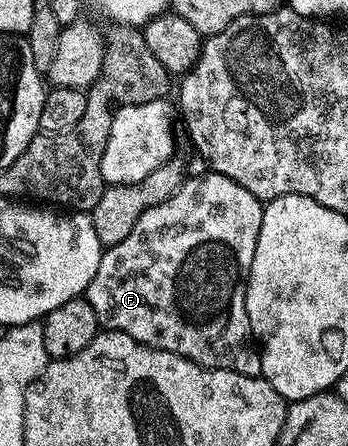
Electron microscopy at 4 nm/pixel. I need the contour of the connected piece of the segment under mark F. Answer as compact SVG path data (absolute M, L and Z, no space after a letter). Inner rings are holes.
M211 170L205 172L205 176L196 176L193 180L192 177L185 179L170 198L166 198L158 206L150 206L150 210L146 210L142 214L142 218L138 218L138 222L134 222L134 230L130 230L130 234L126 234L126 238L122 238L122 242L103 249L97 273L94 274L86 291L86 298L90 302L90 306L94 306L94 314L98 318L101 329L125 332L139 344L173 352L182 358L193 360L195 364L200 364L203 368L225 368L234 370L238 374L259 376L260 353L257 345L250 339L248 315L246 314L246 286L250 266L254 262L254 246L258 246L258 230L262 230L264 204L254 194L250 194L250 190L246 190L246 186L234 182L229 176L223 176Z

